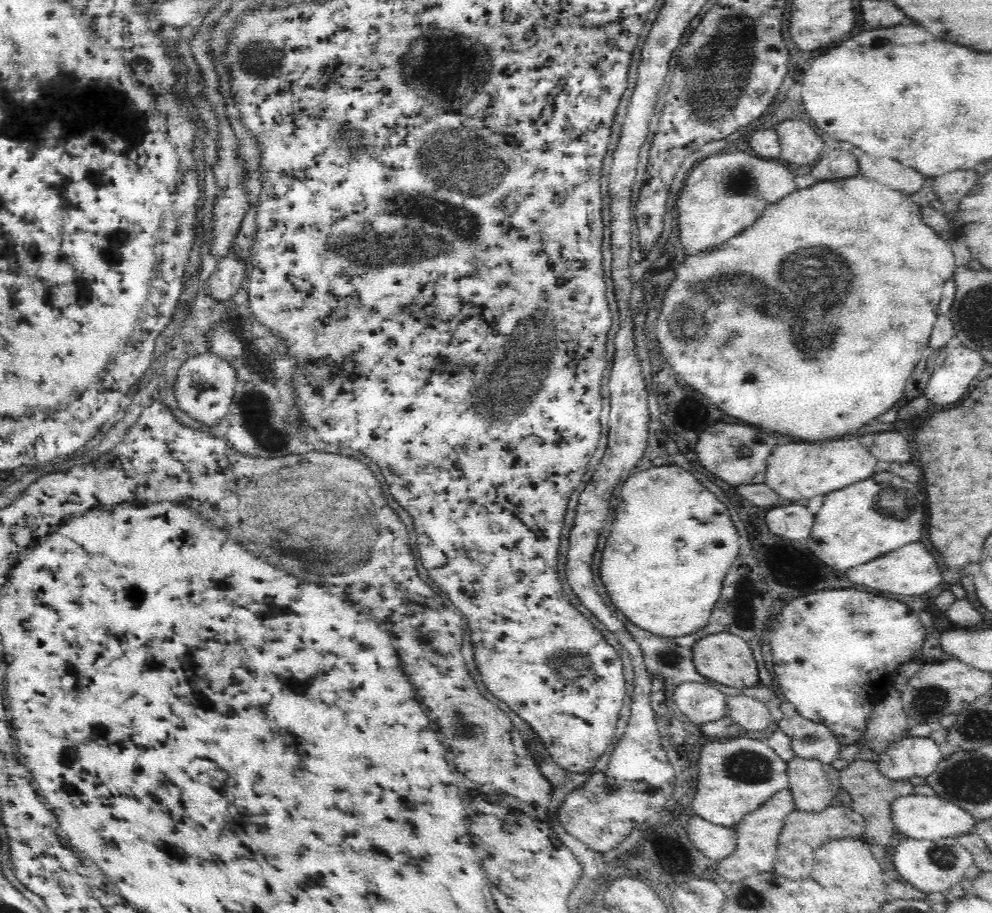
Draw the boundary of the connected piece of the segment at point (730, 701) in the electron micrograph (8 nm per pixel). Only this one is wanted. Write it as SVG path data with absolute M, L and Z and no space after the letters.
M738 692L732 696L727 695L725 699L727 714L742 730L764 731L773 721L768 707L760 700Z

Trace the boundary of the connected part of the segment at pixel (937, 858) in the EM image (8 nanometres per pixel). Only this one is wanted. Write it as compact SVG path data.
M906 837L895 847L891 861L904 880L925 893L949 890L954 884L961 882L968 868L975 863L972 853L960 844L957 837L938 838L938 840Z

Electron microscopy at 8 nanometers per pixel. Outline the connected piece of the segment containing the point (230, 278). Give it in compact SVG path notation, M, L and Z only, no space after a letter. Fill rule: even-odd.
M230 252L226 258L218 261L216 270L208 278L208 292L210 297L216 301L223 301L232 298L240 288L240 285L246 280L244 278L244 265L242 261Z

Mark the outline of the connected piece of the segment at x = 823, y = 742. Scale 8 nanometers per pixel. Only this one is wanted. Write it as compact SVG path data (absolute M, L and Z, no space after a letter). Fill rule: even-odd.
M798 714L778 720L777 723L779 730L789 736L796 757L814 759L829 765L838 758L840 743L825 724Z

